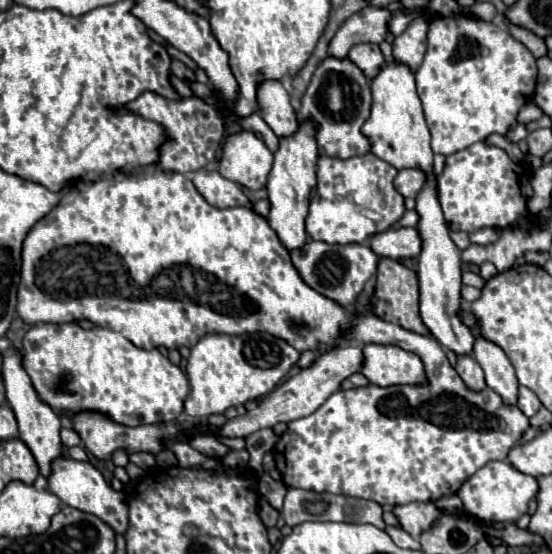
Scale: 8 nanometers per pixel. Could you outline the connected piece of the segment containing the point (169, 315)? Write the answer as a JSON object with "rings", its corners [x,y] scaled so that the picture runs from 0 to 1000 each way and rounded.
{"rings":[[[257,307],[246,314],[214,314],[203,321],[181,321],[178,329],[156,332],[130,350],[123,350],[87,390],[80,390],[47,426],[43,451],[40,451],[40,509],[33,523],[33,552],[29,552],[33,570],[51,581],[51,585],[72,585],[72,581],[94,581],[94,585],[112,585],[112,581],[134,581],[134,578],[159,578],[167,585],[178,585],[185,592],[203,592],[207,599],[221,603],[232,610],[243,625],[272,632],[272,628],[326,628],[326,625],[351,625],[359,610],[373,603],[457,603],[457,599],[482,599],[496,610],[518,614],[529,628],[540,635],[554,632],[576,632],[587,625],[605,625],[616,621],[620,614],[627,617],[656,617],[656,621],[714,621],[732,632],[743,632],[757,639],[772,661],[772,679],[775,693],[772,697],[717,697],[717,700],[688,700],[678,693],[667,693],[659,700],[641,700],[641,704],[612,704],[605,708],[569,747],[540,755],[522,765],[522,776],[507,787],[504,801],[496,805],[493,819],[500,830],[500,841],[511,856],[511,866],[522,881],[551,881],[551,884],[569,884],[569,888],[601,888],[601,892],[623,892],[623,895],[641,895],[641,899],[659,899],[659,903],[678,903],[685,910],[739,910],[739,906],[790,906],[801,895],[819,895],[830,888],[841,866],[848,866],[862,848],[880,841],[888,830],[917,830],[924,805],[931,805],[942,787],[960,773],[957,755],[938,740],[938,733],[917,733],[895,711],[888,700],[877,708],[855,708],[844,700],[837,682],[819,668],[808,635],[801,625],[783,606],[764,606],[743,596],[732,596],[721,585],[688,578],[674,563],[634,563],[623,560],[609,542],[583,534],[569,520],[562,520],[525,473],[522,451],[504,437],[504,426],[475,394],[464,386],[457,375],[446,372],[428,372],[428,375],[391,375],[380,372],[362,347],[351,339],[348,325],[333,314],[293,314],[283,307]]]}

